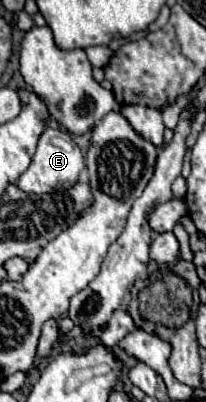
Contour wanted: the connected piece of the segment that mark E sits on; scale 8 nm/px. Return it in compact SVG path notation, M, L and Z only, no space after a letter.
M46 127L38 139L38 147L36 147L36 153L30 161L30 167L18 177L16 185L22 191L32 193L32 195L42 195L42 193L50 193L50 191L64 191L64 189L70 189L78 181L82 171L84 171L84 155L78 149L78 145L72 141L72 137L62 129Z

